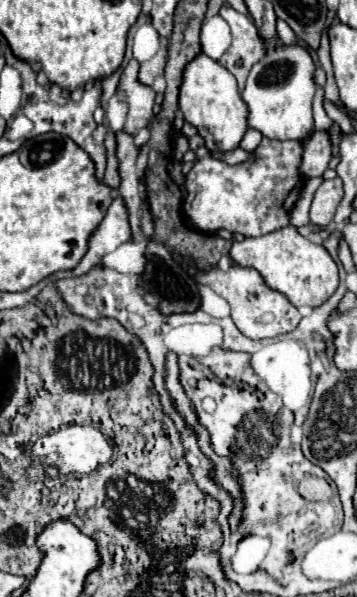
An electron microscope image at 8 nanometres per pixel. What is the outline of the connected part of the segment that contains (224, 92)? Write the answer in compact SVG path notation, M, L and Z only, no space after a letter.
M204 52L196 54L182 72L182 84L178 94L178 108L184 114L184 120L198 128L198 134L204 136L206 146L210 150L228 152L236 148L248 128L246 104L242 102L236 86L236 78L216 60L204 56Z

